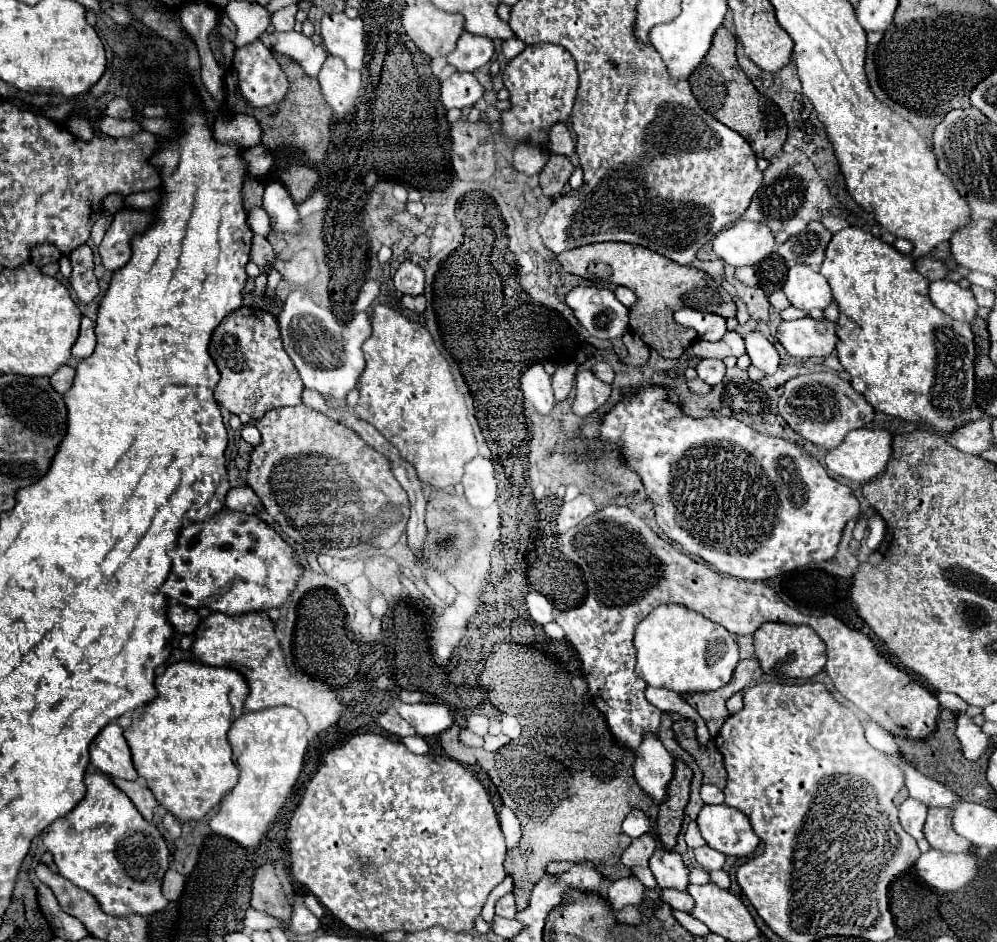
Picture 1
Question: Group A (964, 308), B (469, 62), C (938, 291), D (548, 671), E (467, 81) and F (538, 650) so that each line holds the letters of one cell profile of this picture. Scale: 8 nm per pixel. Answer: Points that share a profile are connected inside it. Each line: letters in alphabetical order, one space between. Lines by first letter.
A C
B
D F
E

